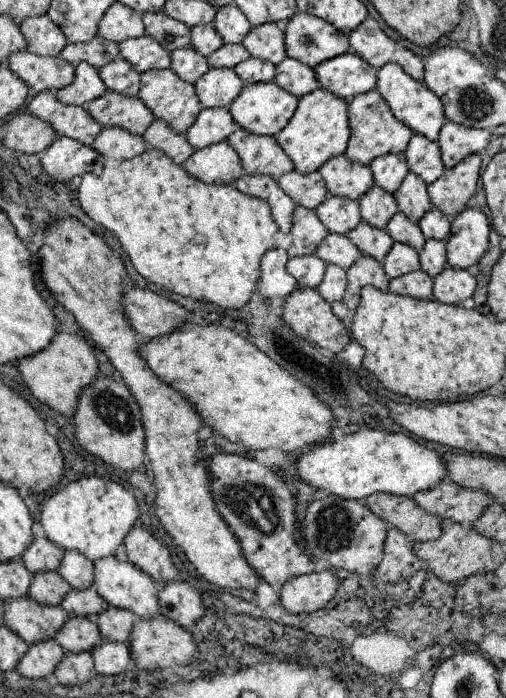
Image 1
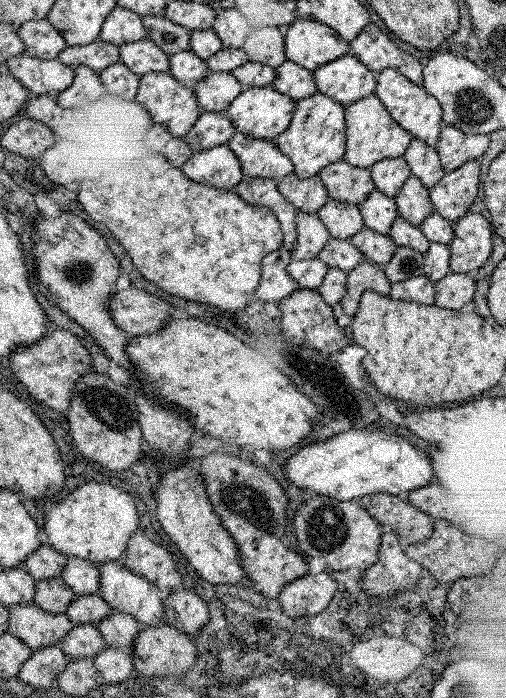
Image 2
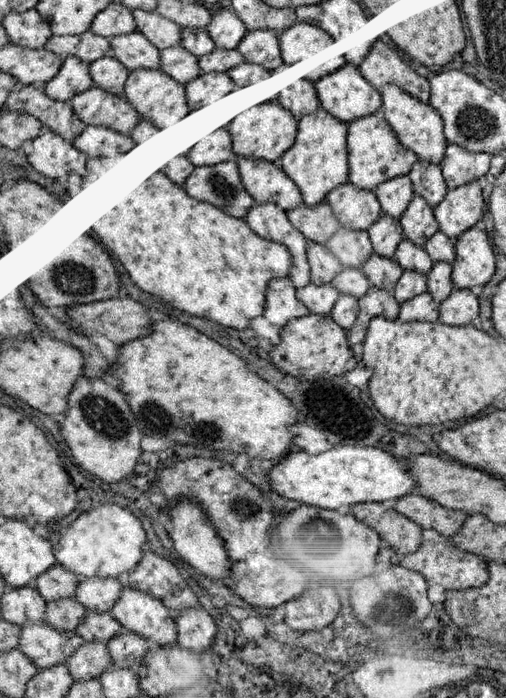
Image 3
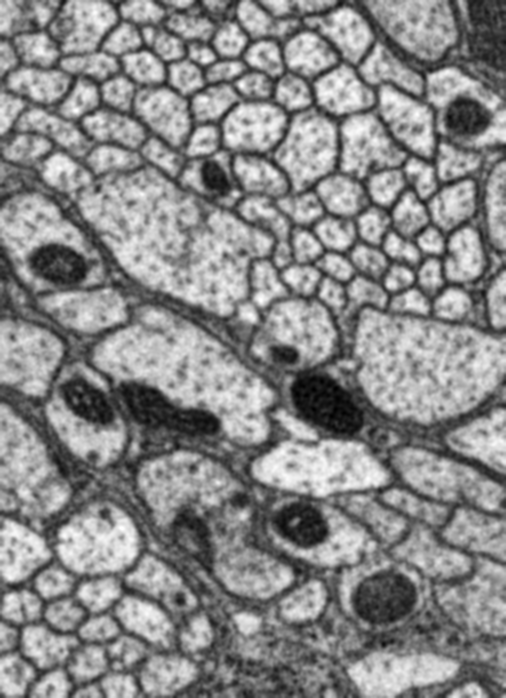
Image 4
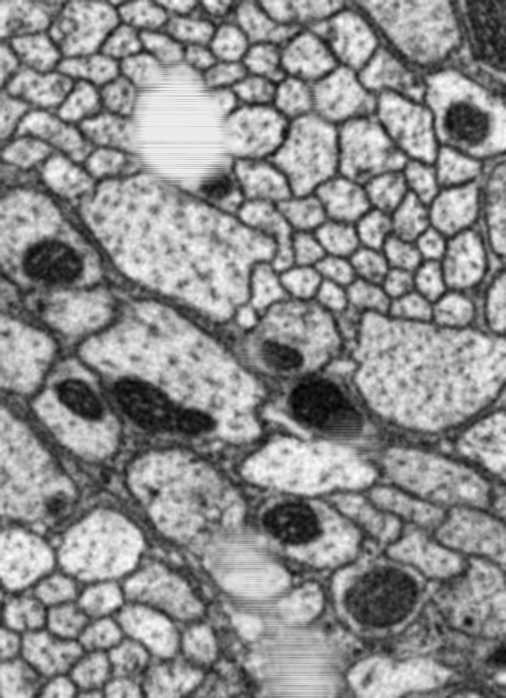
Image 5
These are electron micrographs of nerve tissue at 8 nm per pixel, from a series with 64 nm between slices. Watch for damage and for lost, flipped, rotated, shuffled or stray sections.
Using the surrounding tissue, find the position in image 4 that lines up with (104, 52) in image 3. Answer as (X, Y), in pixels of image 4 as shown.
(114, 66)

